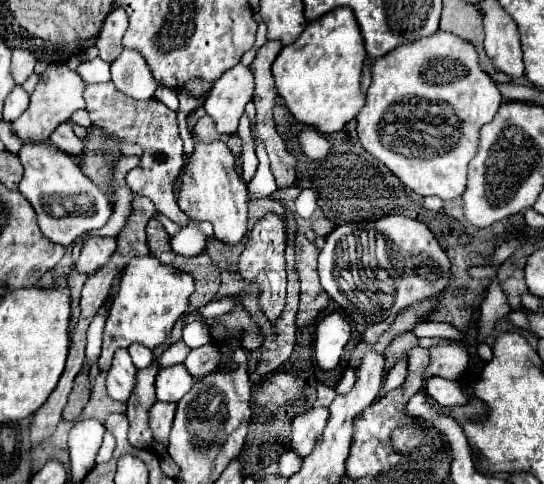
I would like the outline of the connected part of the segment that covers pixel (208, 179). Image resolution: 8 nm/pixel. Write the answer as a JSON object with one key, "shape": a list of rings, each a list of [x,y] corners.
{"shape":[[[197,141],[195,153],[187,161],[187,165],[183,167],[179,179],[181,179],[179,207],[181,207],[181,211],[185,211],[187,217],[191,217],[191,221],[211,223],[213,225],[213,237],[221,243],[239,243],[245,237],[245,233],[247,233],[247,201],[249,201],[247,185],[235,173],[235,157],[231,155],[231,151],[227,149],[227,145],[223,141],[213,141],[213,143]]]}

